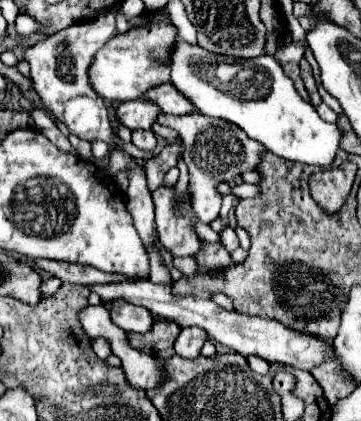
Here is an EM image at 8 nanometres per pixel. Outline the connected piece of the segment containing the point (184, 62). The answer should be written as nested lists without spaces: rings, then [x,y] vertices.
[[[179,40],[171,54],[171,82],[201,114],[237,124],[249,138],[261,142],[279,158],[331,168],[335,154],[341,148],[343,130],[325,122],[315,106],[299,96],[291,78],[285,76],[273,56],[233,60]]]

